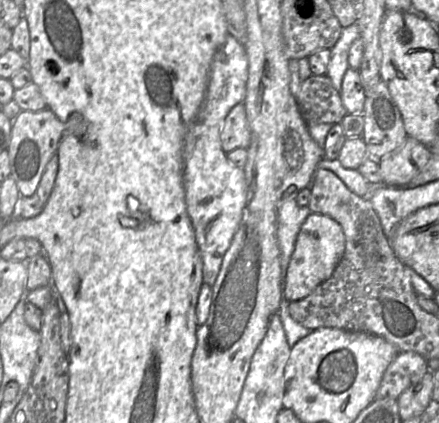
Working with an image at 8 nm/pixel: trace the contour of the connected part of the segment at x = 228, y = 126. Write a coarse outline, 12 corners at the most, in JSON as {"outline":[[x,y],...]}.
{"outline":[[244,103],[226,115],[220,131],[225,153],[247,149],[251,133]]}

